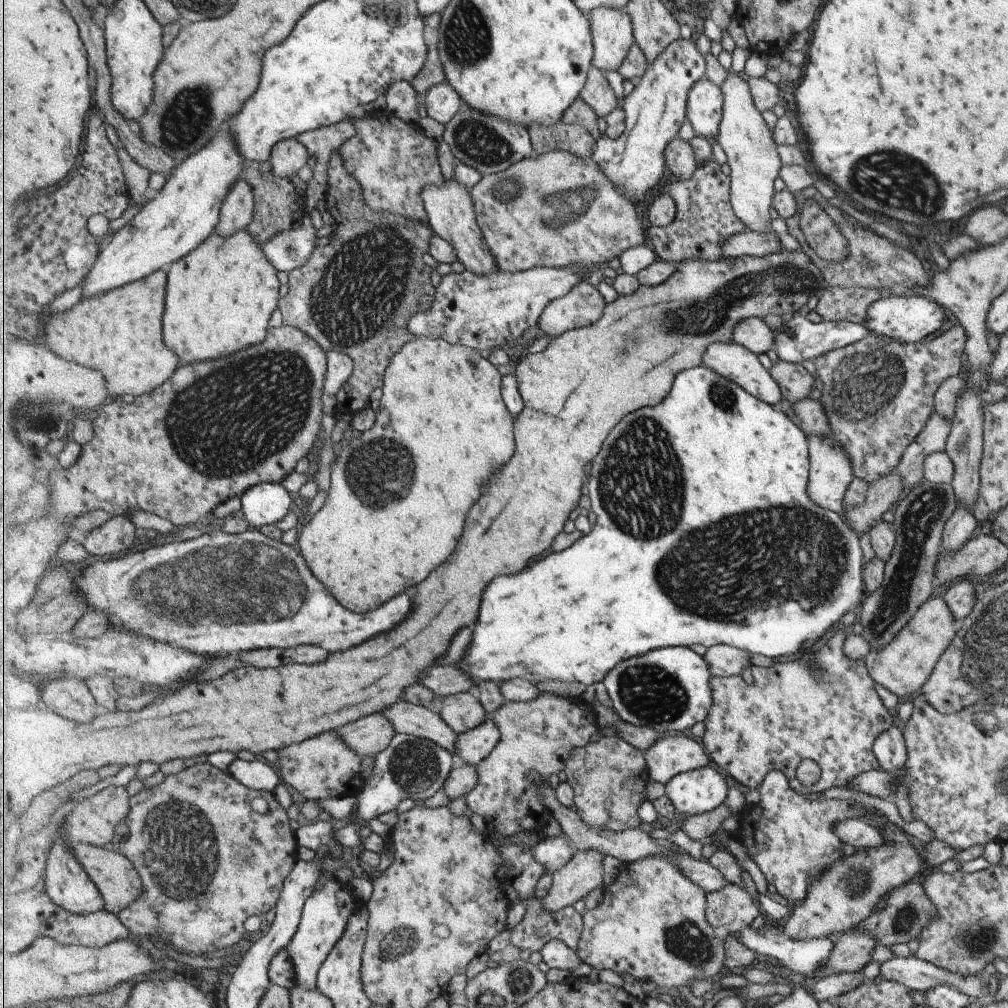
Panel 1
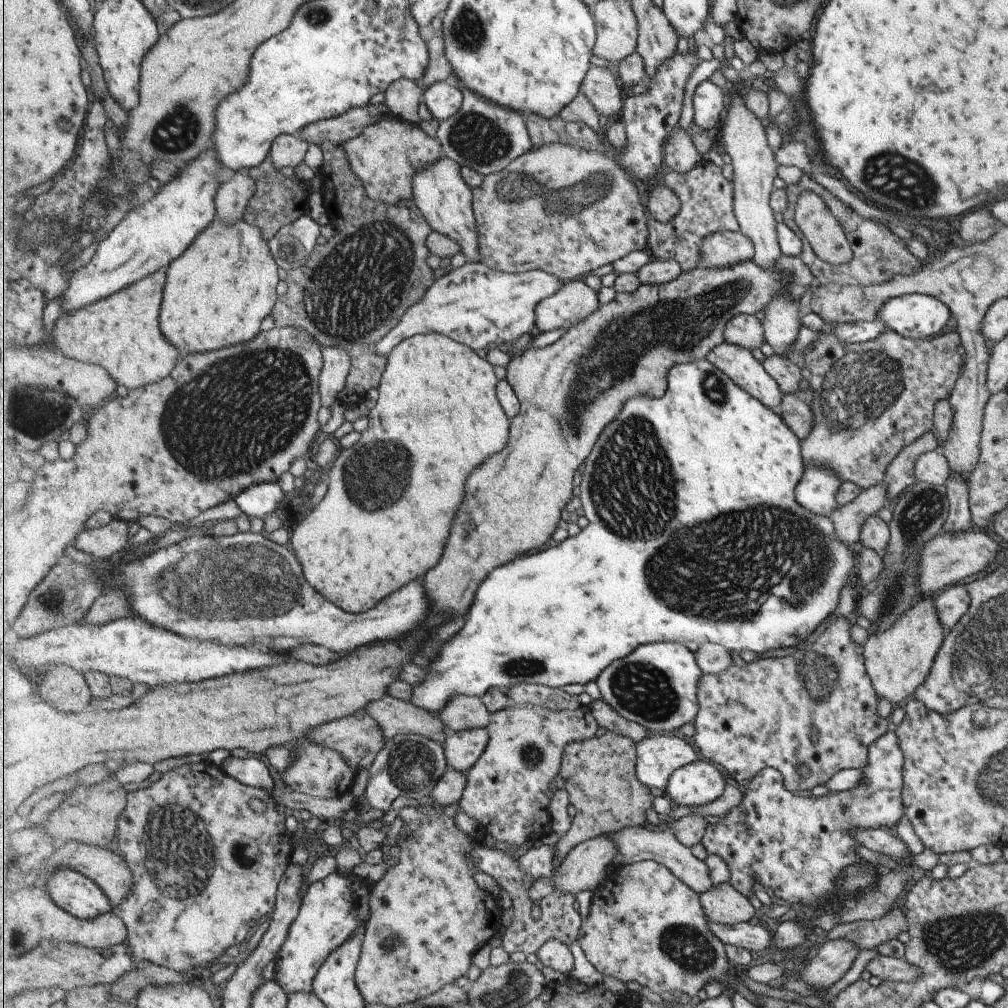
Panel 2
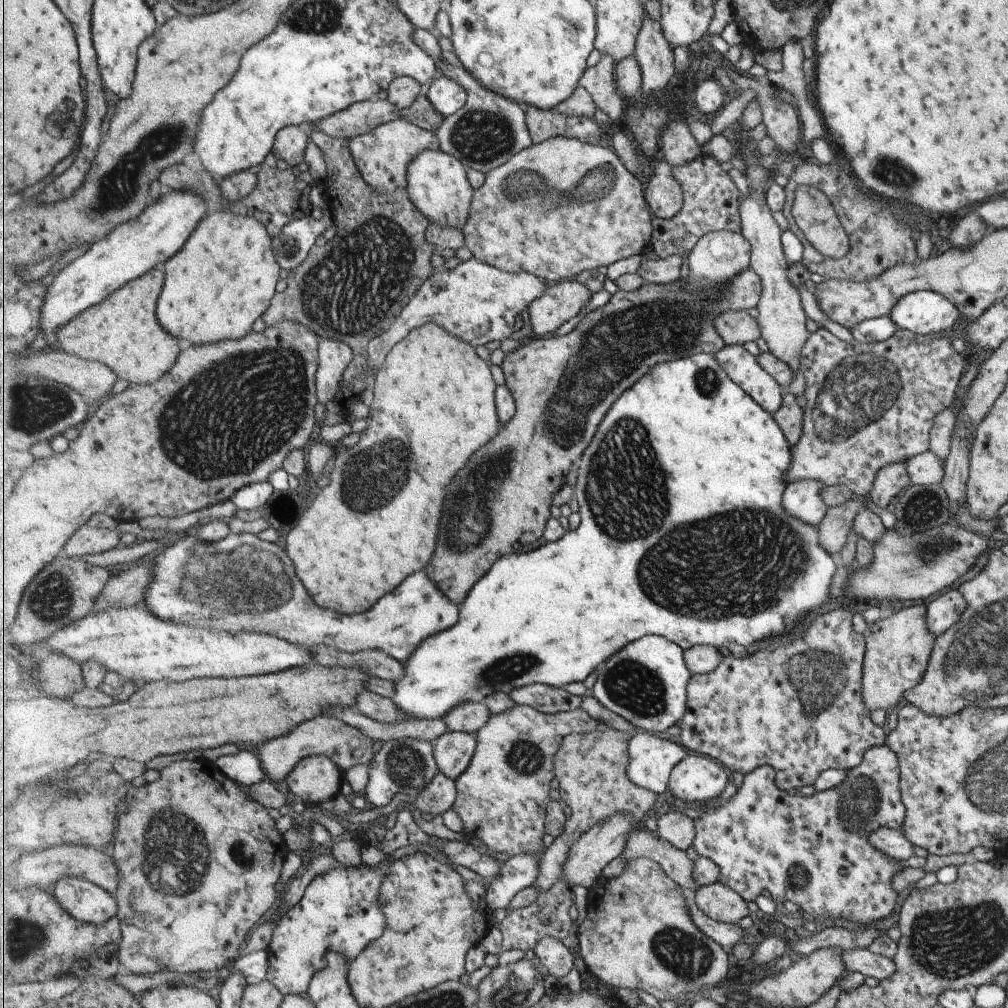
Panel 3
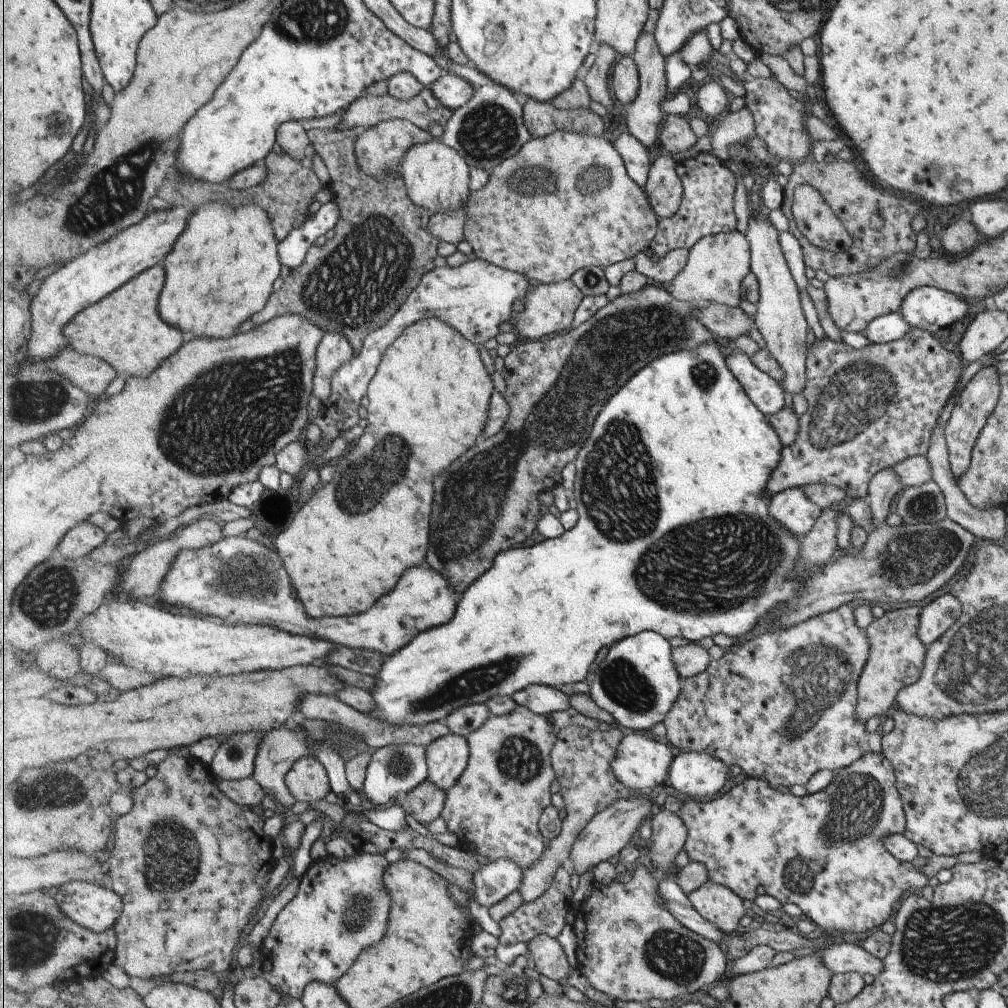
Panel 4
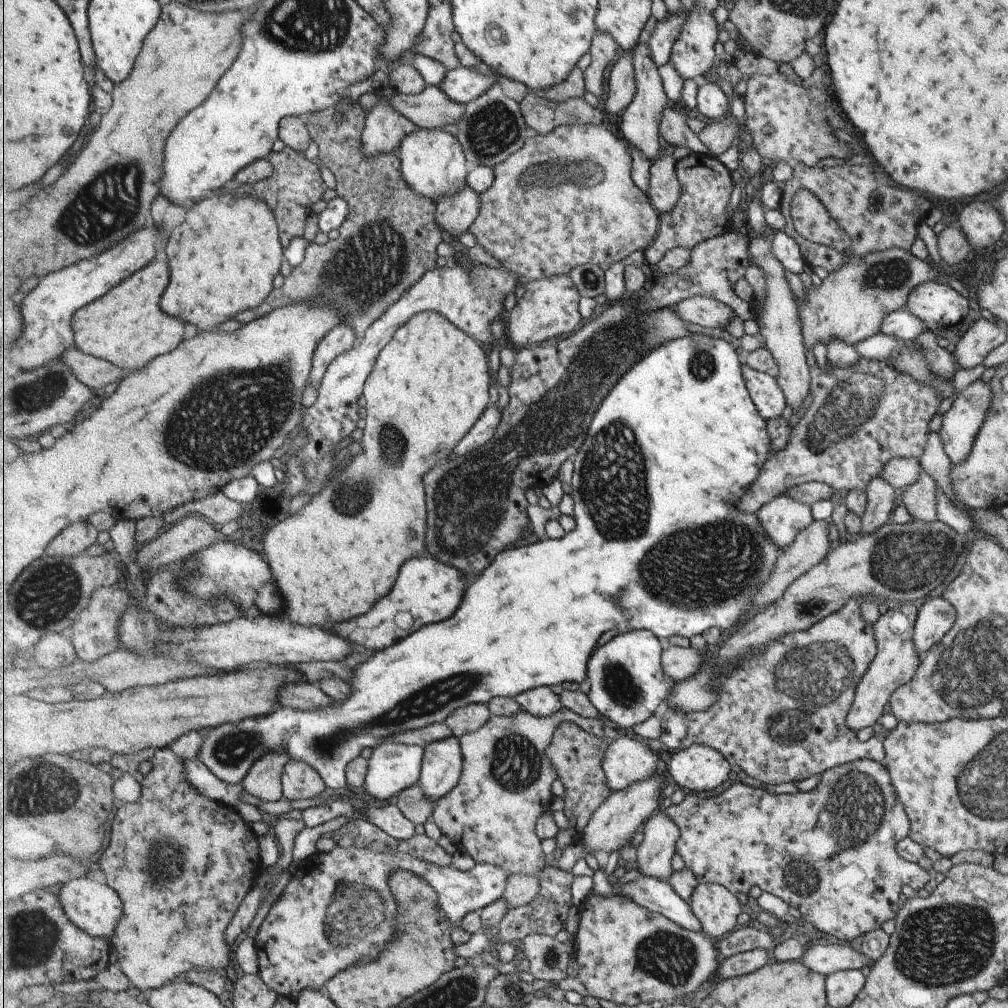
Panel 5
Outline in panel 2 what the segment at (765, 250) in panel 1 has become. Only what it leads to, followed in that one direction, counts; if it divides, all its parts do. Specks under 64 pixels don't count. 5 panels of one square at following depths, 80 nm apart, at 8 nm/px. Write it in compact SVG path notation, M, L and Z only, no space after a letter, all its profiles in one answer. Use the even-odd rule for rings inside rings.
M727 231L718 232L717 234L708 237L704 240L704 246L699 253L703 253L704 256L701 259L699 267L715 267L721 268L726 266L733 266L738 262L745 262L751 260L756 255L756 248L754 240L747 236L743 231Z

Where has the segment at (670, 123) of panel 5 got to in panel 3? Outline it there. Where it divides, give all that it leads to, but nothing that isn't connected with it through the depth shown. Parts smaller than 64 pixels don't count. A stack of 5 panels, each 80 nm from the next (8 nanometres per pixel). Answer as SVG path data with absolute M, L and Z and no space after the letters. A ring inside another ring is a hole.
M685 120L673 121L661 137L661 150L672 167L682 167L701 156L701 145Z

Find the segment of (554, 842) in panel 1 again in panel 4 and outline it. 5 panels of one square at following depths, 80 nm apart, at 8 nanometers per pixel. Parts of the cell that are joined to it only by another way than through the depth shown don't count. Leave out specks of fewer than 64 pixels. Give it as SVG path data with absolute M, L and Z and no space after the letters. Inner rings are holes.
M499 859L498 861L486 862L485 866L472 876L475 886L474 897L481 905L489 909L495 907L502 900L507 899L509 895L520 890L520 887L524 884L526 870L525 867L514 860Z

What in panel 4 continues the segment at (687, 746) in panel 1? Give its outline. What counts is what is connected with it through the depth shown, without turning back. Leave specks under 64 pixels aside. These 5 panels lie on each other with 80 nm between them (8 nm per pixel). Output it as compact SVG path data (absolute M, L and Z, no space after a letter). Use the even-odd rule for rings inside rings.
M628 734L621 741L618 748L617 758L612 761L613 772L617 778L629 788L639 789L642 792L656 793L667 780L671 765L677 756L678 751L665 742L657 742L649 738L647 734Z

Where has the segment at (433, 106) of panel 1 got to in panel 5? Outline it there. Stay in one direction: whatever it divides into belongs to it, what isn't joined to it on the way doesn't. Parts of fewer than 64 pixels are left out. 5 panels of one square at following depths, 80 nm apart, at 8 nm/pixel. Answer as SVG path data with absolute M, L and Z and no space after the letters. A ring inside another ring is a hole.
M462 67L448 71L441 88L455 102L466 105L485 94L495 83L478 67Z

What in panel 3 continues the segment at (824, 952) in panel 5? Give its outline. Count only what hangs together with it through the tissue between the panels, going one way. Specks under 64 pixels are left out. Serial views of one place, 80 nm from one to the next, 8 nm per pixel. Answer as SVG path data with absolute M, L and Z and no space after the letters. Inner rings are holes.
M855 949L842 952L844 970L860 972L863 976L873 976L881 980L896 971L895 963L890 958L873 954L867 949Z

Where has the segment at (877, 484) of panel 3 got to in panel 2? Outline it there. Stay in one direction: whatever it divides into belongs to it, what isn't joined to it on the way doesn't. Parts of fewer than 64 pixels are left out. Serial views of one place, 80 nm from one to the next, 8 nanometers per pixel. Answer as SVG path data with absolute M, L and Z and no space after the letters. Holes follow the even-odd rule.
M932 431L918 436L907 446L899 451L899 454L886 467L881 483L886 484L886 497L895 499L909 485L914 485L917 480L914 477L914 464L917 458L927 451L938 450L938 440Z

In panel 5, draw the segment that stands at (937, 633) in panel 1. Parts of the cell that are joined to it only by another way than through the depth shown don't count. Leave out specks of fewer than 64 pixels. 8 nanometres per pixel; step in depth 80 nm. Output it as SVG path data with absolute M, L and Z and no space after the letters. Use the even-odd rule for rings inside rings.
M917 603L902 604L899 608L887 609L870 624L876 642L876 653L856 684L854 699L846 714L845 724L851 732L865 726L877 726L889 697L915 674L920 661L912 641L916 609Z

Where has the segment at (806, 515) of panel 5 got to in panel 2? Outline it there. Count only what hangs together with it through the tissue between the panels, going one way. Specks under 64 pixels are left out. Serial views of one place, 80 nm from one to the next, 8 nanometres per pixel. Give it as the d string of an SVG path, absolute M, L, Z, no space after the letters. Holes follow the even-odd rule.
M806 465L804 469L803 476L794 489L796 501L813 513L829 517L838 506L835 496L842 480L829 467Z

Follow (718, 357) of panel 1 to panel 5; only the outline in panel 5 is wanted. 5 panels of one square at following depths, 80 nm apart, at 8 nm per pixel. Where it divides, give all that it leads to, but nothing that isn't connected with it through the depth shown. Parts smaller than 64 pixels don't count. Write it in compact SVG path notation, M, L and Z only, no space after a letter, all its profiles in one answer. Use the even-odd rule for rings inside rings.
M749 363L743 364L743 372L753 402L761 416L766 422L777 418L786 405L783 400L783 390L779 390L780 386L777 386L778 382L775 382L771 375L756 371Z

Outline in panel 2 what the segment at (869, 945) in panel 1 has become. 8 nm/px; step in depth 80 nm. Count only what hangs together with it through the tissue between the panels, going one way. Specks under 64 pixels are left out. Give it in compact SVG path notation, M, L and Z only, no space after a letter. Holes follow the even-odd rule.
M846 938L824 940L799 971L799 979L816 989L828 989L849 970L857 952L858 946Z

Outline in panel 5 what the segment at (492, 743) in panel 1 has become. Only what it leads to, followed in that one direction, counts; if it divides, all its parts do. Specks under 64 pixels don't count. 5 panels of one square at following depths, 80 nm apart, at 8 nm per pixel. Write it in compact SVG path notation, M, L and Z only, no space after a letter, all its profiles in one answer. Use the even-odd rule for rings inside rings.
M459 737L431 743L425 748L424 767L419 784L435 804L448 795L464 771L464 754Z

